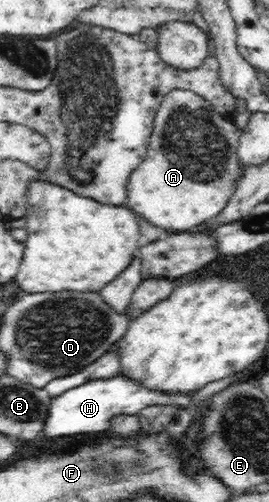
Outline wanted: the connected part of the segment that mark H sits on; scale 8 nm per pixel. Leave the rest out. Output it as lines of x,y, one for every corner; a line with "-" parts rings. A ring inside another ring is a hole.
122,372
114,374
112,378
92,379
88,383
63,392
60,396
53,397
48,416
43,424
42,438
58,440
58,438
70,438
76,434
82,434
82,436
104,434
110,430
110,420
113,420
114,416
139,415
144,408
154,405
154,396
146,396
146,392
138,392
138,388
130,388
130,384
126,384
126,380
118,380
120,373

